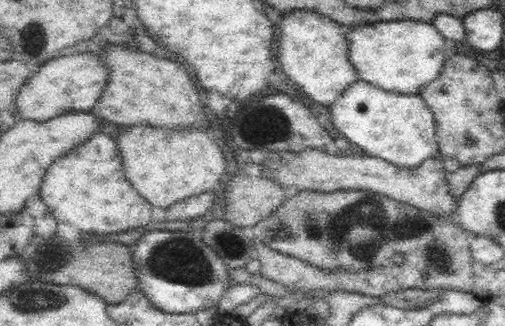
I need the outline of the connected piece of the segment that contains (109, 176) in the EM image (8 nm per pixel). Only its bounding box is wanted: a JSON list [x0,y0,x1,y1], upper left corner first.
[38,133,166,243]

